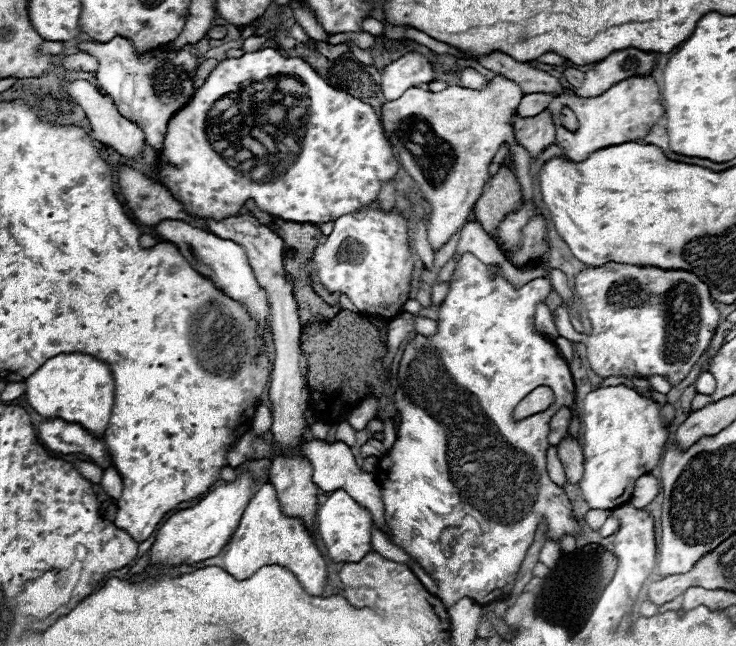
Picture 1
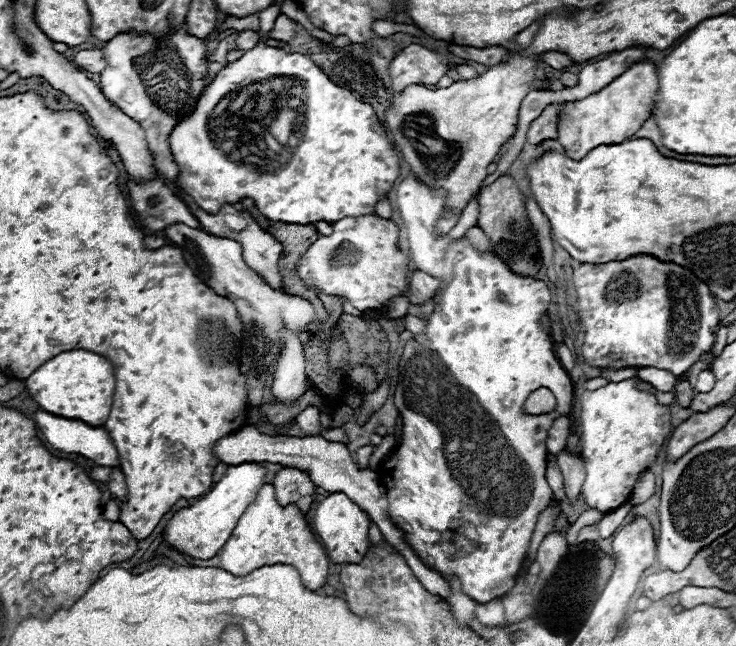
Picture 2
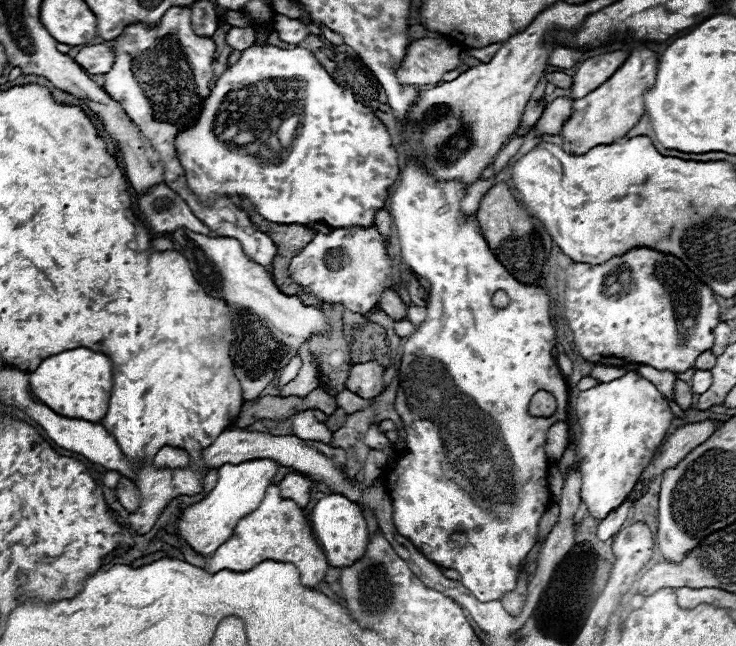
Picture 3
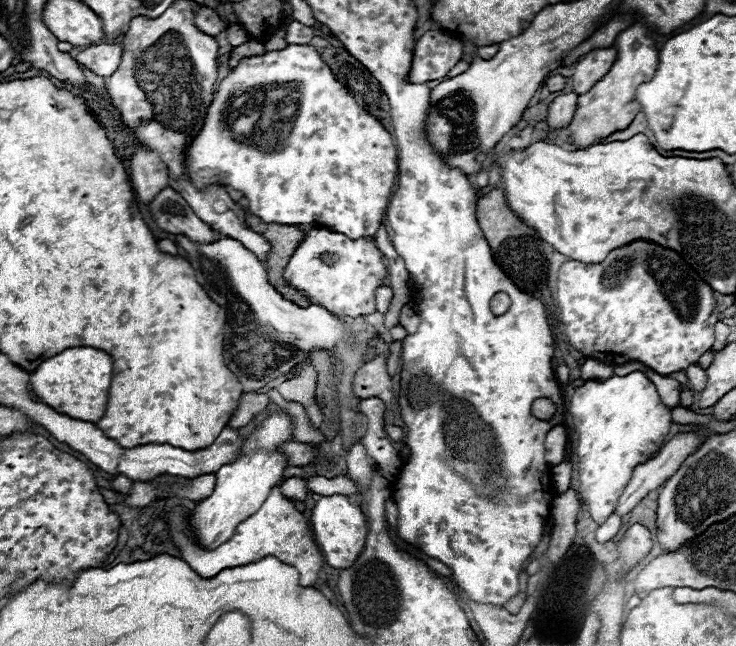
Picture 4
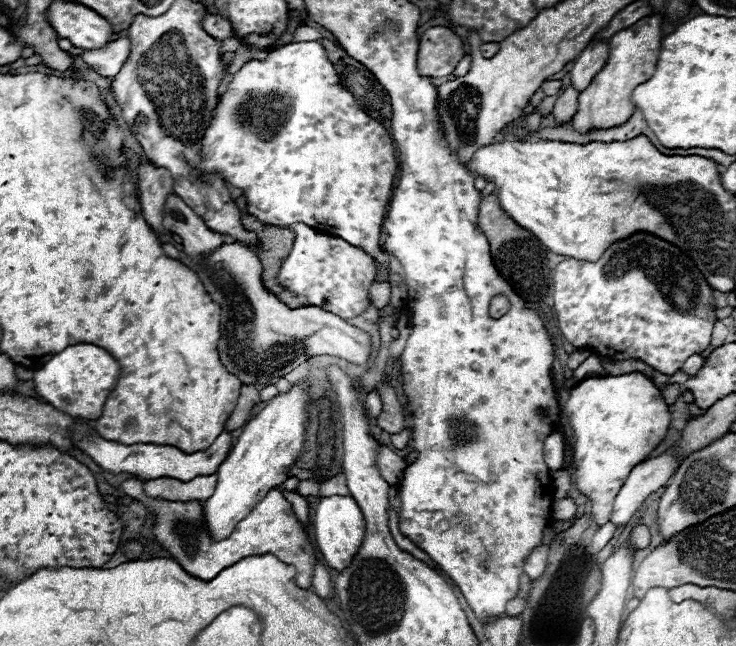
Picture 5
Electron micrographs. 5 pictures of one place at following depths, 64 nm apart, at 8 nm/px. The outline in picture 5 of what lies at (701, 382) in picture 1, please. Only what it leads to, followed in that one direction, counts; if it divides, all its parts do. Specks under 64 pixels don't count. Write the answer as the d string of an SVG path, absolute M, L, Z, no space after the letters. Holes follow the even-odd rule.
M692 354L686 362L684 362L684 366L682 366L682 372L686 372L686 374L696 374L698 370L700 370L700 366L704 364L704 358L702 358L702 354Z

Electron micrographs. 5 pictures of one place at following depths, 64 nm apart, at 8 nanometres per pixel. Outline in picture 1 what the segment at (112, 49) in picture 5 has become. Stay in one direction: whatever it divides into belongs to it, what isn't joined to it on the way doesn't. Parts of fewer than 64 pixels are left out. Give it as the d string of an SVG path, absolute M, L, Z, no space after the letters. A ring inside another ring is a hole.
M78 52L78 54L74 54L74 56L66 56L66 58L62 60L62 66L64 66L66 70L74 70L74 72L78 72L78 70L96 72L96 70L98 70L98 60L96 60L94 56L90 56L90 54Z

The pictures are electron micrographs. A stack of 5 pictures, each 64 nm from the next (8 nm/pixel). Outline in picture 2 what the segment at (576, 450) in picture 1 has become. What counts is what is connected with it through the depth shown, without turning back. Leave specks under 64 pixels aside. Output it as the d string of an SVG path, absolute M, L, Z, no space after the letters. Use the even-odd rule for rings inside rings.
M566 450L556 456L556 462L558 462L558 466L562 470L562 476L564 476L566 500L570 504L574 504L578 494L580 494L580 486L584 482L584 464L582 464L582 460L578 456L568 454Z

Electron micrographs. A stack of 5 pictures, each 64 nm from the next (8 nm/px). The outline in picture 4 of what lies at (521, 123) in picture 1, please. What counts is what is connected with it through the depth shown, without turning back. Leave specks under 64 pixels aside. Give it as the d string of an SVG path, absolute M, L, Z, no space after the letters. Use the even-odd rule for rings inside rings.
M566 92L566 94L560 94L548 108L548 124L552 128L564 128L570 124L572 116L574 116L574 110L576 110L576 94L574 92Z

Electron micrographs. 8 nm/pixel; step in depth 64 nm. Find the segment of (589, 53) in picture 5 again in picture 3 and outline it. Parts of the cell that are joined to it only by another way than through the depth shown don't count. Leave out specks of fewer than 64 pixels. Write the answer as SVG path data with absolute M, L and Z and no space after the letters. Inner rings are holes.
M614 50L608 54L596 54L596 56L584 60L574 74L574 84L570 86L570 96L582 98L582 96L590 94L592 90L596 90L602 82L606 82L618 70L618 66L626 60L626 56L628 54L624 50Z

